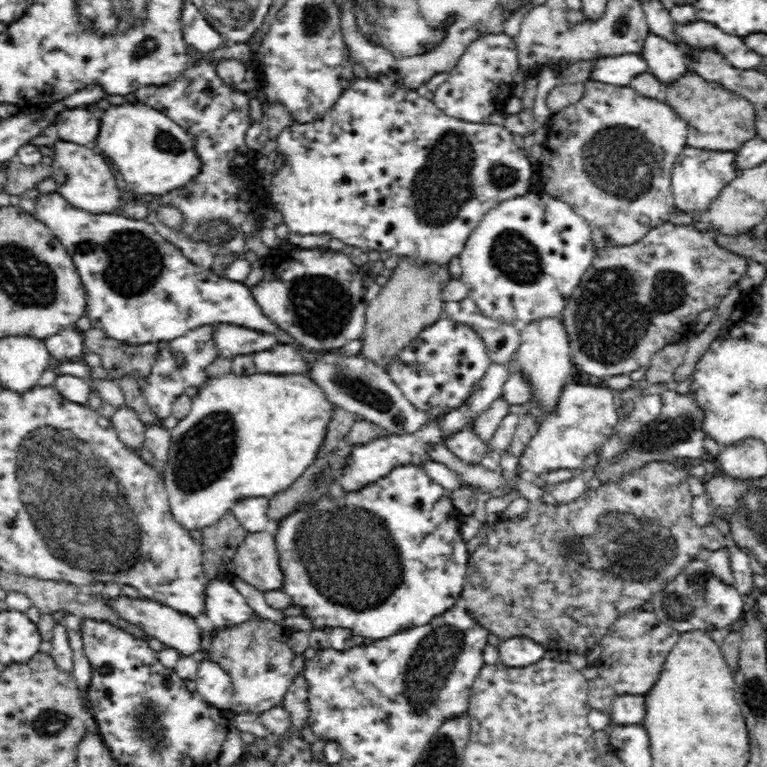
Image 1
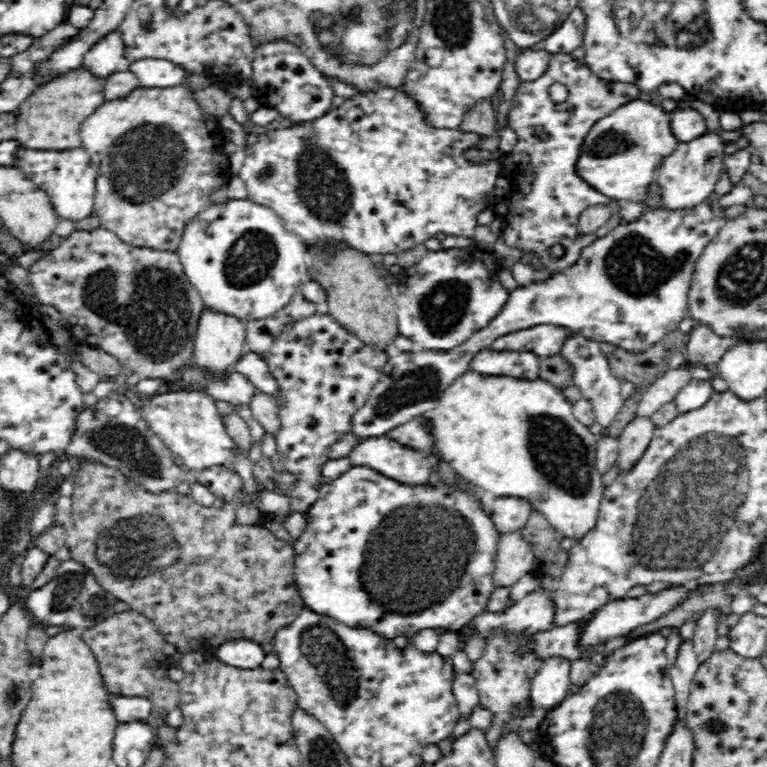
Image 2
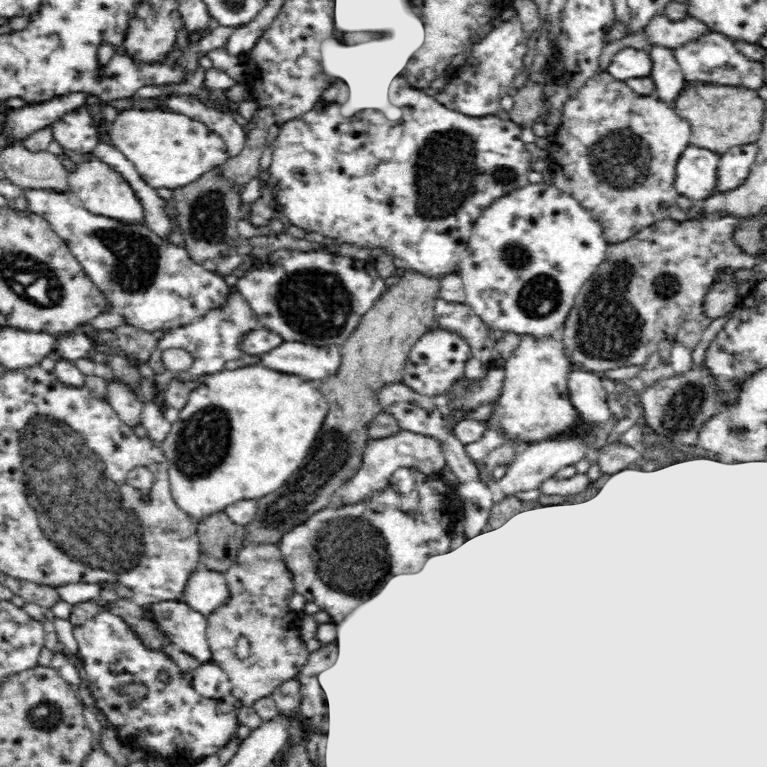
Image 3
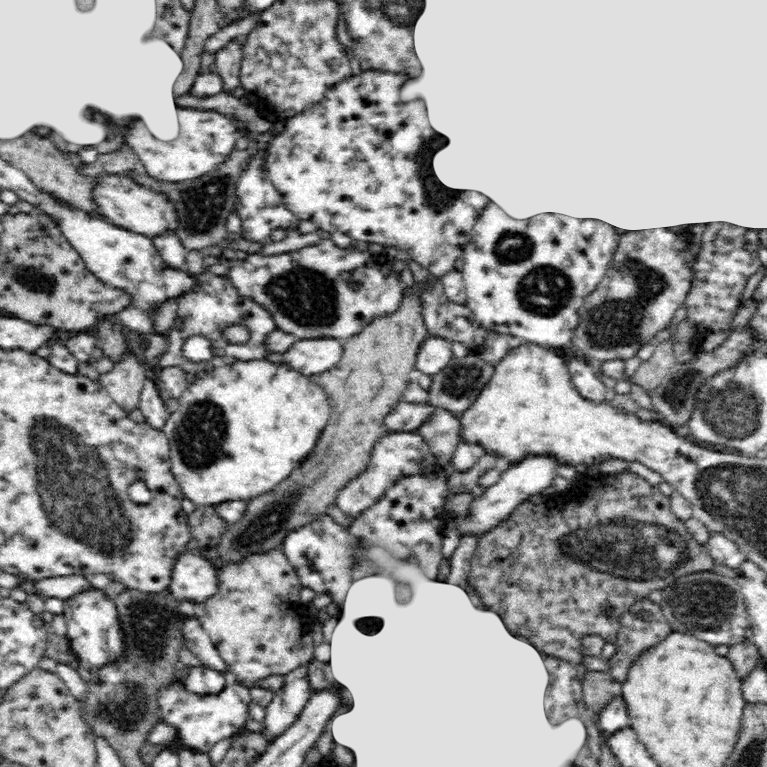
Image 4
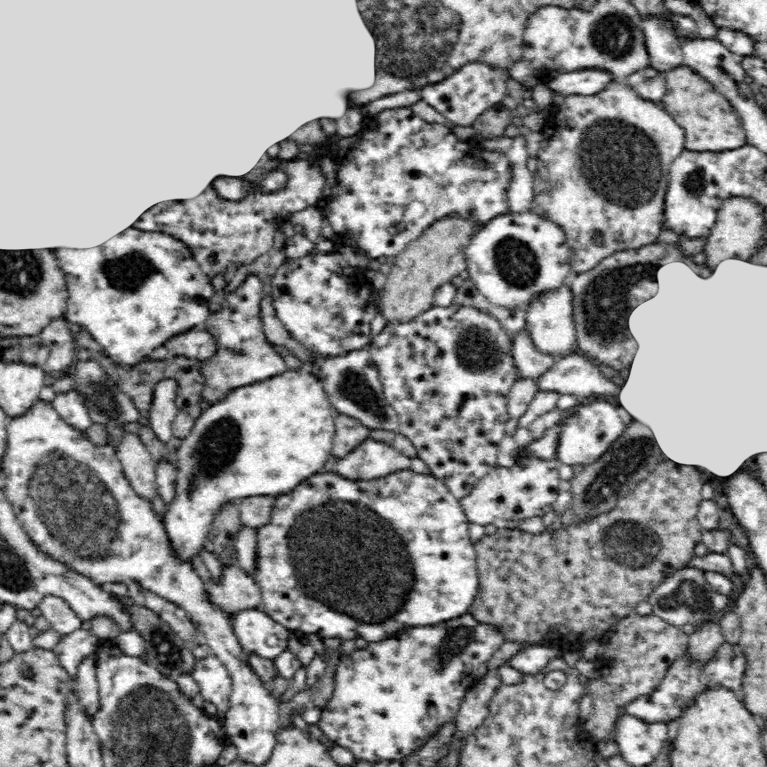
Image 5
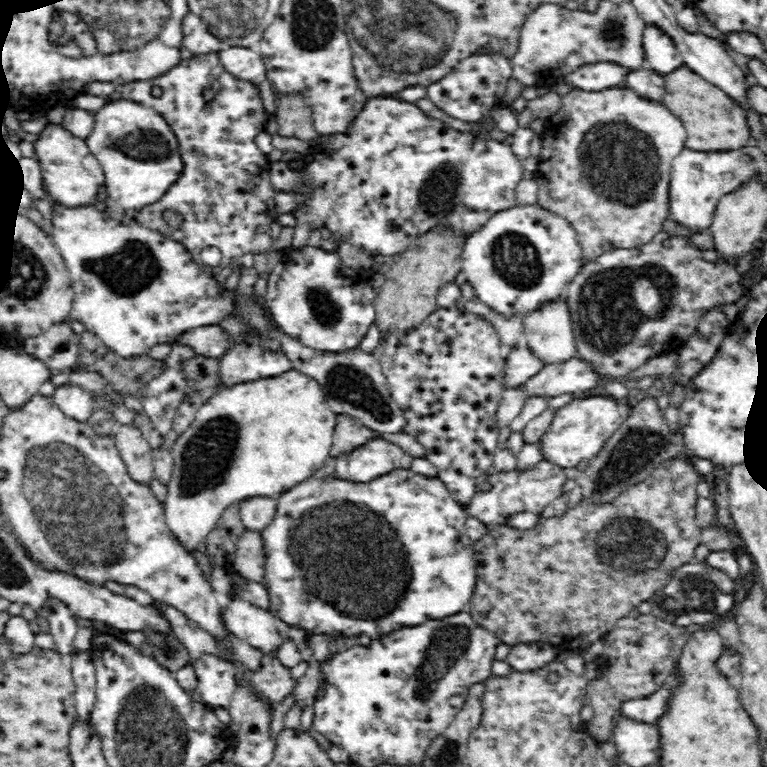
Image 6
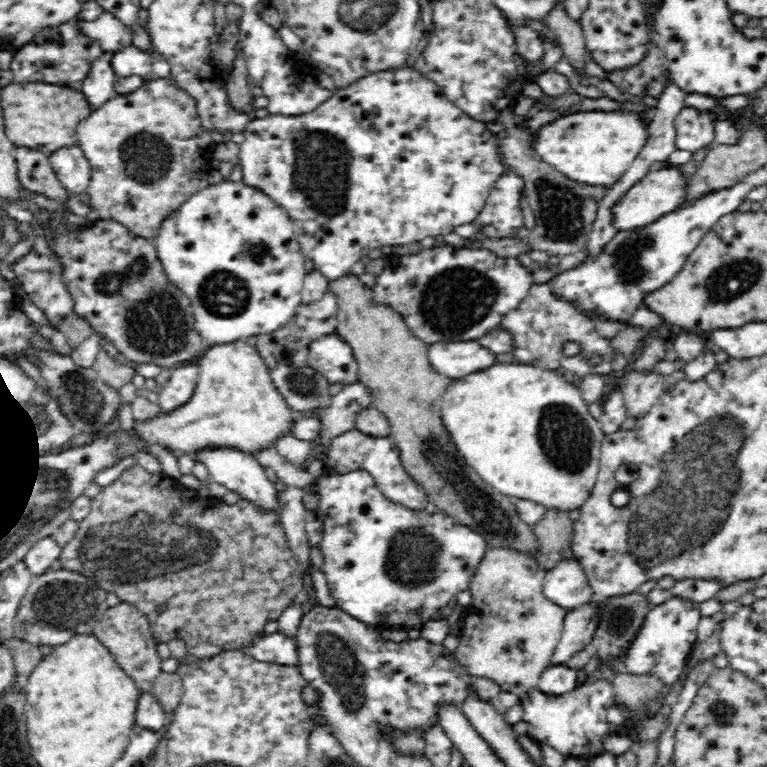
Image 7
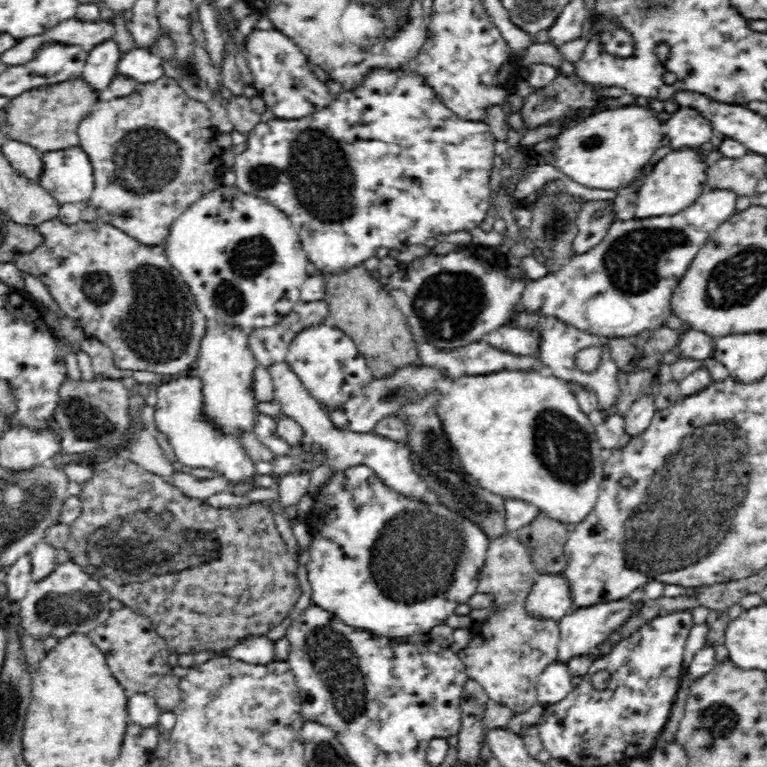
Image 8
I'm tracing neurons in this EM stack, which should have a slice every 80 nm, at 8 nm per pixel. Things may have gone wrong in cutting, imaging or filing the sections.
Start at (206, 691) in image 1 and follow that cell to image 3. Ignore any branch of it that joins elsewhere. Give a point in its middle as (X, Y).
(211, 682)

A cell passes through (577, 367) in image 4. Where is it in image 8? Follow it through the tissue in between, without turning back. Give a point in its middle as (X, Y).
(177, 408)

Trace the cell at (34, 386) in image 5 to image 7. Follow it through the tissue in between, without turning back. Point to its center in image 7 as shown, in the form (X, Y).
(754, 338)

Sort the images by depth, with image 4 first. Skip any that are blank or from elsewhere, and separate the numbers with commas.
4, 7, 3, 8, 1, 2, 6, 5

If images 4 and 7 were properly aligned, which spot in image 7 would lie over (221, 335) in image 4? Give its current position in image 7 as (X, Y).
(545, 335)

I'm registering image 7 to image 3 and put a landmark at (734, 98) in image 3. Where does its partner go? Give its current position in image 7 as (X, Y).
(32, 98)

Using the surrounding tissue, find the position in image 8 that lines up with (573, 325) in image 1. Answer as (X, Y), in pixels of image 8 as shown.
(193, 325)

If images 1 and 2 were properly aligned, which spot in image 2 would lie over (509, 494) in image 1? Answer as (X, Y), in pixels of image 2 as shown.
(257, 494)

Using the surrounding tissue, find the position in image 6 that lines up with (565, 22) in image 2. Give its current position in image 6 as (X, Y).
(201, 22)

